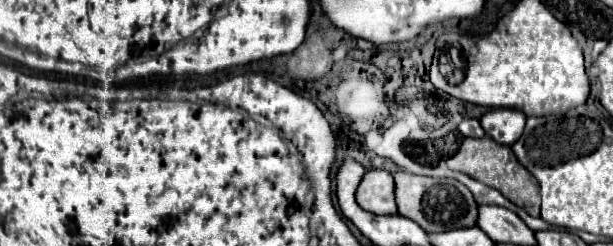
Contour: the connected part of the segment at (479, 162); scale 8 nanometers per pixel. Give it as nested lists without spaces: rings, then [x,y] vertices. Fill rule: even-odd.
[[[481,137],[481,139],[465,139],[459,147],[459,151],[449,157],[447,161],[449,169],[461,171],[471,175],[473,179],[479,179],[481,183],[499,189],[509,201],[513,201],[517,207],[523,207],[529,215],[539,217],[539,207],[541,207],[541,195],[539,195],[539,185],[537,179],[527,173],[527,169],[513,157],[511,147],[495,143],[491,137]]]

